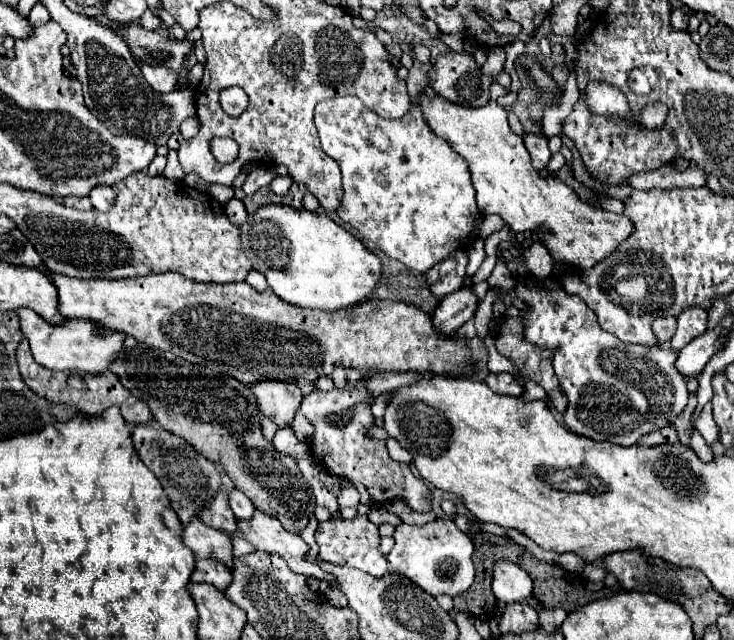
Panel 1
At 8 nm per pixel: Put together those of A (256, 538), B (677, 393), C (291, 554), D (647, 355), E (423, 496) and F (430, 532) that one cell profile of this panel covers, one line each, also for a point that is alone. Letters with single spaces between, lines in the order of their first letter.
A C
B D
E
F

